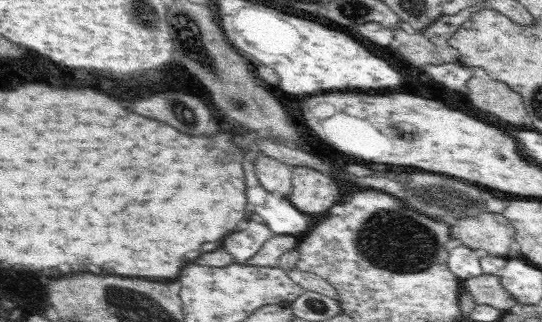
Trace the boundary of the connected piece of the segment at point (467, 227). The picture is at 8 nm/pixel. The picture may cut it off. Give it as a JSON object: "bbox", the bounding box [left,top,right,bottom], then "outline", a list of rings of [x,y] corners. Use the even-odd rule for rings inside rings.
{"bbox":[450,212,515,257],"outline":[[[486,212],[482,216],[470,216],[468,220],[460,220],[456,224],[450,227],[451,238],[458,238],[462,241],[462,244],[471,249],[481,251],[483,254],[496,255],[502,257],[512,257],[515,248],[515,228],[510,224],[510,221],[502,214],[492,214],[492,212]]]}

